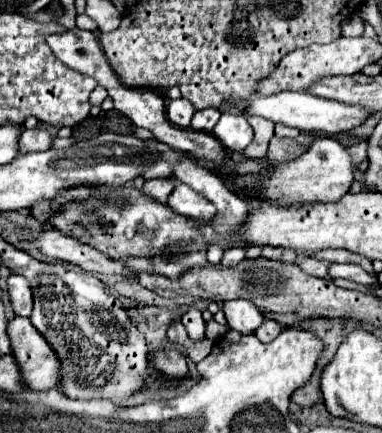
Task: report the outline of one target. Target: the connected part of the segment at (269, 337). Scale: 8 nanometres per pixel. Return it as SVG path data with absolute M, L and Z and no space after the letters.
M264 321L258 329L256 329L256 337L262 341L262 343L268 343L268 341L274 341L278 335L280 335L282 327L276 323L276 321Z

